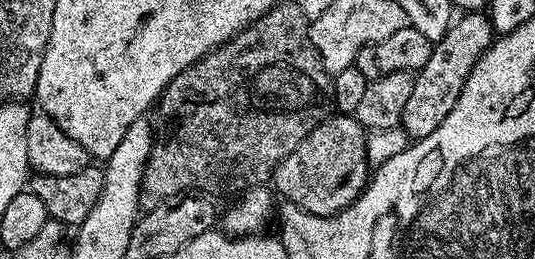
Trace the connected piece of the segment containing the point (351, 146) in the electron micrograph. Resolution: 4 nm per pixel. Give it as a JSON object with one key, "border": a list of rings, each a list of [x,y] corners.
{"border":[[[341,113],[327,117],[321,125],[313,128],[313,132],[309,132],[309,136],[305,136],[305,140],[301,140],[301,144],[297,144],[297,148],[293,148],[293,152],[289,152],[285,160],[281,160],[273,175],[273,186],[277,194],[279,189],[280,199],[289,201],[297,208],[317,216],[338,214],[348,204],[356,202],[368,181],[369,163],[365,149],[365,131],[354,116]]]}

